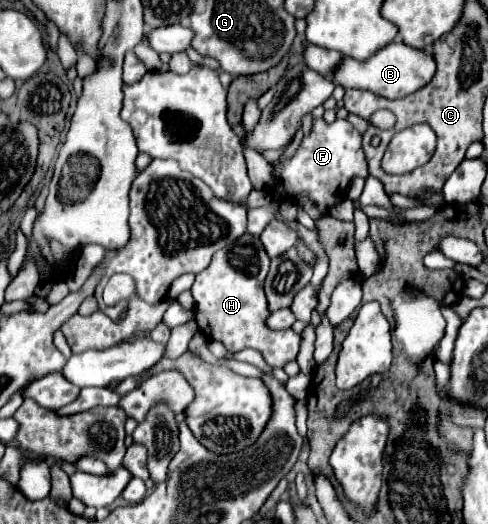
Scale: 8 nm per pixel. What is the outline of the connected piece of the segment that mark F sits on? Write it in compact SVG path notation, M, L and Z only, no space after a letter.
M324 119L314 121L312 133L302 139L296 155L286 163L274 163L276 193L288 195L290 191L304 191L320 207L322 213L328 213L334 205L346 199L348 183L352 177L366 177L368 163L362 151L362 135L344 119L326 123Z

